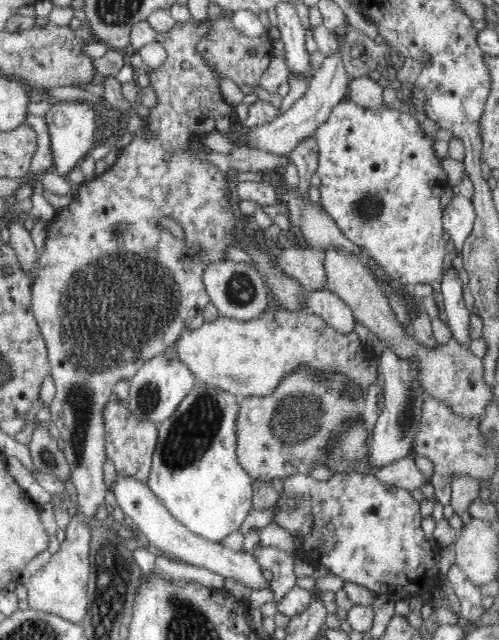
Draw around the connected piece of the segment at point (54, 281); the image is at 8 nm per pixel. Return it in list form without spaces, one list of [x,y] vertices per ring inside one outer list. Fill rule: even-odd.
[[[184,20],[176,22],[168,32],[157,33],[156,41],[163,46],[166,58],[156,70],[148,72],[158,106],[150,108],[146,134],[132,138],[110,169],[82,185],[78,191],[78,201],[55,211],[46,227],[46,249],[39,256],[38,276],[30,286],[32,313],[46,342],[49,379],[55,383],[55,396],[49,405],[50,420],[56,424],[59,436],[64,440],[63,451],[70,467],[72,502],[77,512],[65,529],[58,551],[28,580],[27,600],[30,609],[56,614],[75,624],[81,624],[88,614],[92,528],[89,521],[95,518],[107,491],[102,475],[106,456],[101,410],[105,402],[114,397],[115,386],[120,380],[129,380],[144,362],[174,345],[192,318],[202,314],[204,306],[210,301],[203,283],[204,268],[222,260],[228,246],[238,244],[236,216],[226,196],[229,186],[226,174],[190,150],[190,136],[206,136],[212,132],[224,135],[236,124],[234,110],[222,96],[220,78],[208,68],[204,54],[196,49],[200,38],[204,38],[210,30],[212,22],[209,20]],[[165,217],[174,219],[182,227],[186,235],[184,240],[158,227],[158,220]]]

